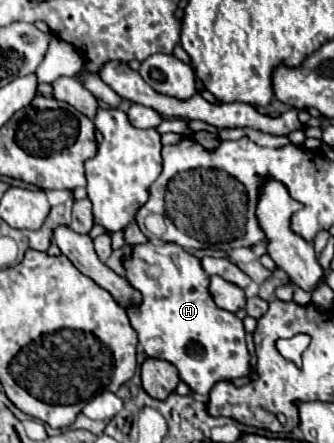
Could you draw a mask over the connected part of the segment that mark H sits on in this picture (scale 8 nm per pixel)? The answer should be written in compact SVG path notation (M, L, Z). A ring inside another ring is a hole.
M147 242L137 244L135 250L123 258L123 266L125 278L143 294L141 306L127 308L127 314L147 356L175 364L179 378L191 392L203 396L207 396L219 380L235 380L247 374L257 378L249 368L243 322L233 312L215 306L207 290L209 278L195 256L181 246Z

